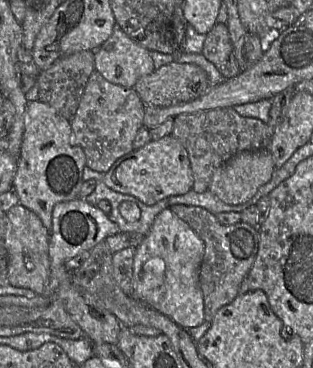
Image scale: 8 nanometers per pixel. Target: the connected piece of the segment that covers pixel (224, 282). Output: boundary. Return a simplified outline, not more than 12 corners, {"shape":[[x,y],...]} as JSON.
{"shape":[[200,206],[169,208],[204,243],[204,320],[232,302],[258,251],[258,229],[223,225]]}

